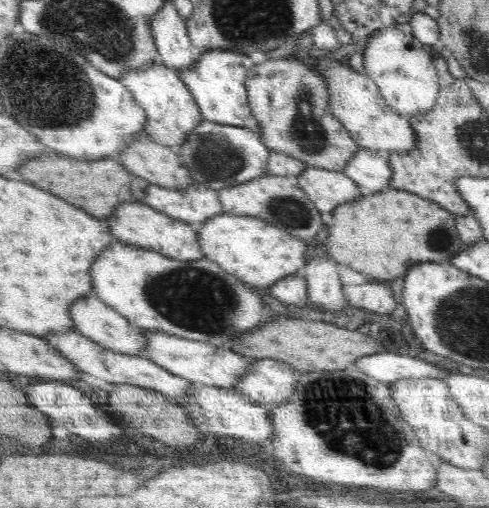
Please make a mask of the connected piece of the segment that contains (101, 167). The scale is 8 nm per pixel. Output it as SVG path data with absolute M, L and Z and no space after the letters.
M48 153L46 157L30 157L30 163L22 165L16 171L20 171L34 185L42 185L40 189L66 199L70 205L88 211L98 219L110 217L122 203L141 203L146 195L144 191L150 185L149 181L122 168L114 157L100 161L74 161L68 156L56 157Z

